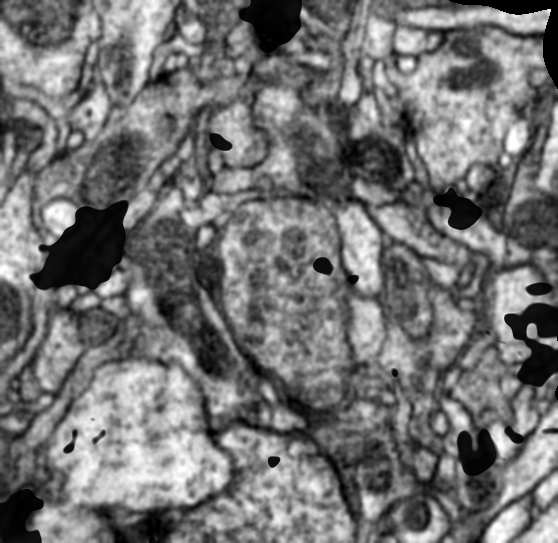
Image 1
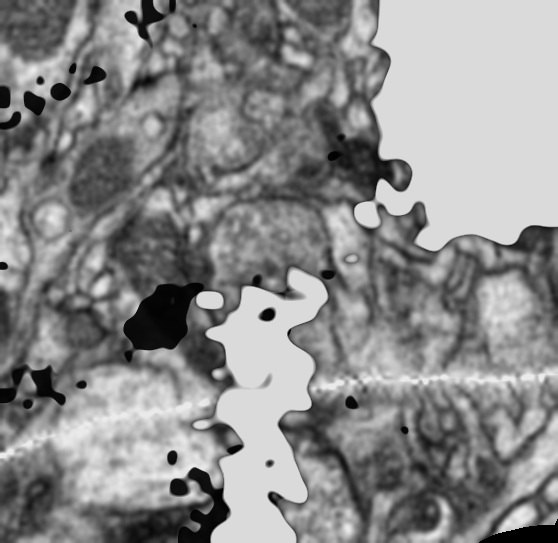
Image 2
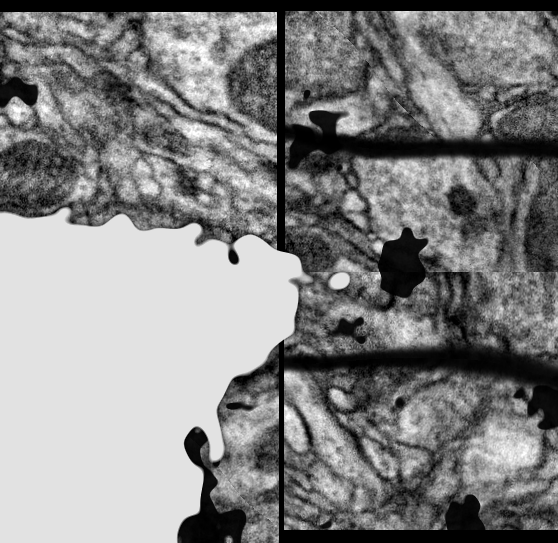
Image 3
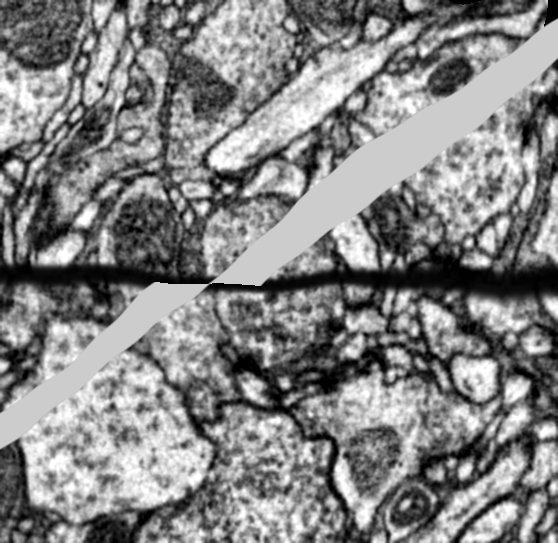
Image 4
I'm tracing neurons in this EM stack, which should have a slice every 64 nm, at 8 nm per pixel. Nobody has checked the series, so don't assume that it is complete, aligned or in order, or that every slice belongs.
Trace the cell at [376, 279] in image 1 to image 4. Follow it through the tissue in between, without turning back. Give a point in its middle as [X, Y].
[354, 246]

